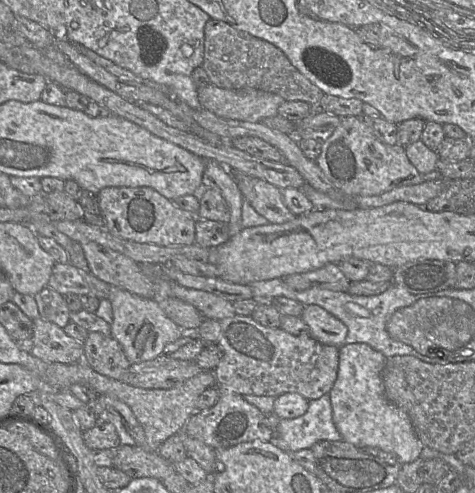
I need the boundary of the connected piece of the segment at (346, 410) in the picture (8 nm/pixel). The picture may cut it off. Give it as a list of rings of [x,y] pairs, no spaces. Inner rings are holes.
[[[365,343],[339,347],[338,376],[329,393],[332,418],[345,442],[356,447],[376,447],[393,454],[401,464],[411,463],[420,457],[424,445],[407,413],[385,396],[382,371],[386,360],[386,356]]]

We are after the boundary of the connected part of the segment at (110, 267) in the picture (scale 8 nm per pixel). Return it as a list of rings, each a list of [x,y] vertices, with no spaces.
[[[95,242],[79,244],[93,276],[143,298],[153,299],[157,295],[152,281],[134,260]]]

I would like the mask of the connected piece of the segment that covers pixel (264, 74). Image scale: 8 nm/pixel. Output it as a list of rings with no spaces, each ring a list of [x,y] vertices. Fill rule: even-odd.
[[[210,18],[204,29],[204,61],[202,67],[210,82],[220,88],[258,89],[275,93],[286,101],[304,101],[319,105],[324,92],[304,76],[272,43],[238,30],[227,22]]]

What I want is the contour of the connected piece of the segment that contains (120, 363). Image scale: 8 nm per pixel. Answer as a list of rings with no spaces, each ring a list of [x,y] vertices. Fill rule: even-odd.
[[[88,332],[83,344],[83,361],[101,375],[121,380],[131,363],[121,345],[111,336]]]

